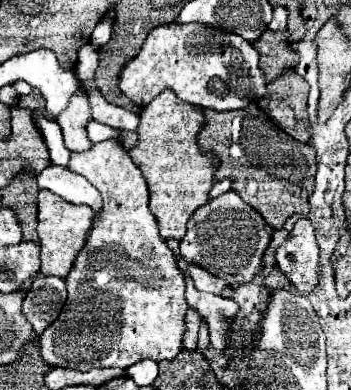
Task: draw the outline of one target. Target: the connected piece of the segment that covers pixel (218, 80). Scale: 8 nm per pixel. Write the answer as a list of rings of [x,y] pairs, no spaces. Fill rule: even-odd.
[[[198,22],[186,26],[162,24],[148,34],[140,54],[126,64],[120,76],[120,90],[140,108],[148,106],[162,90],[170,88],[178,98],[194,106],[222,112],[240,110],[266,96],[266,78],[258,60],[258,50],[238,34]]]

